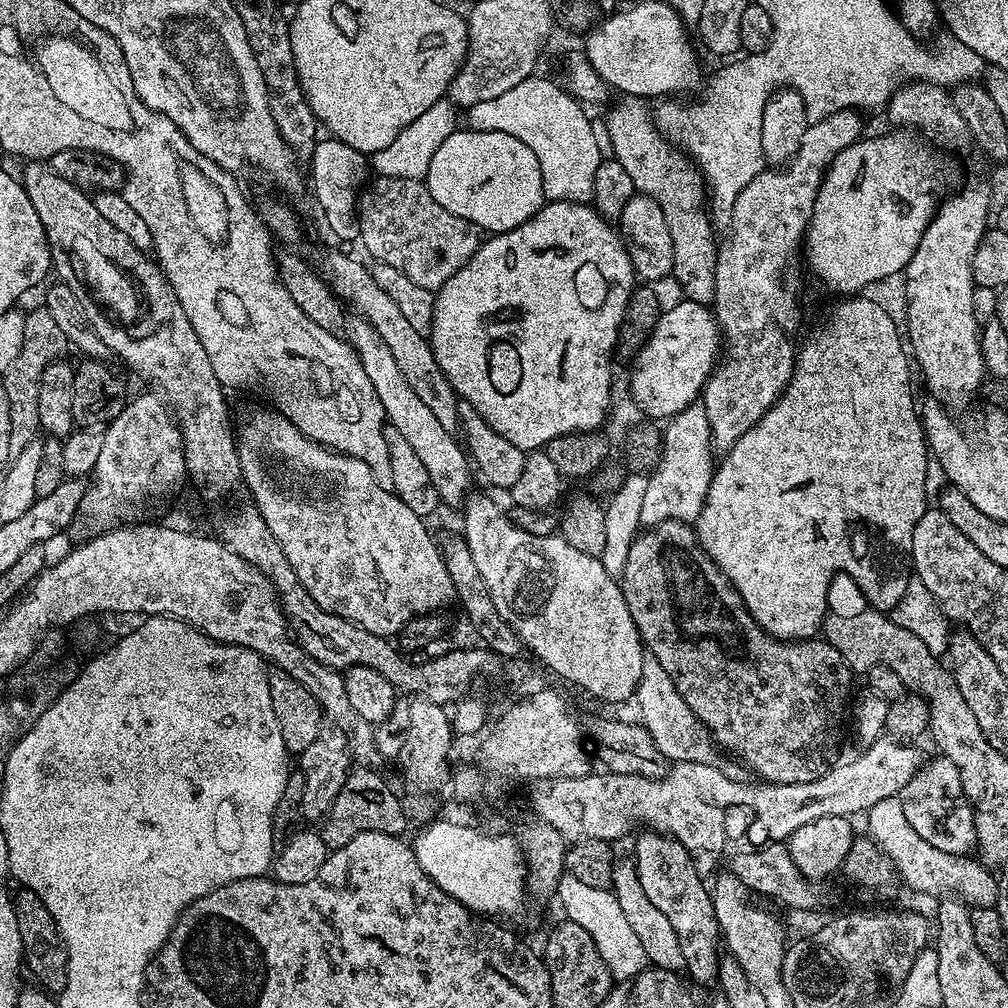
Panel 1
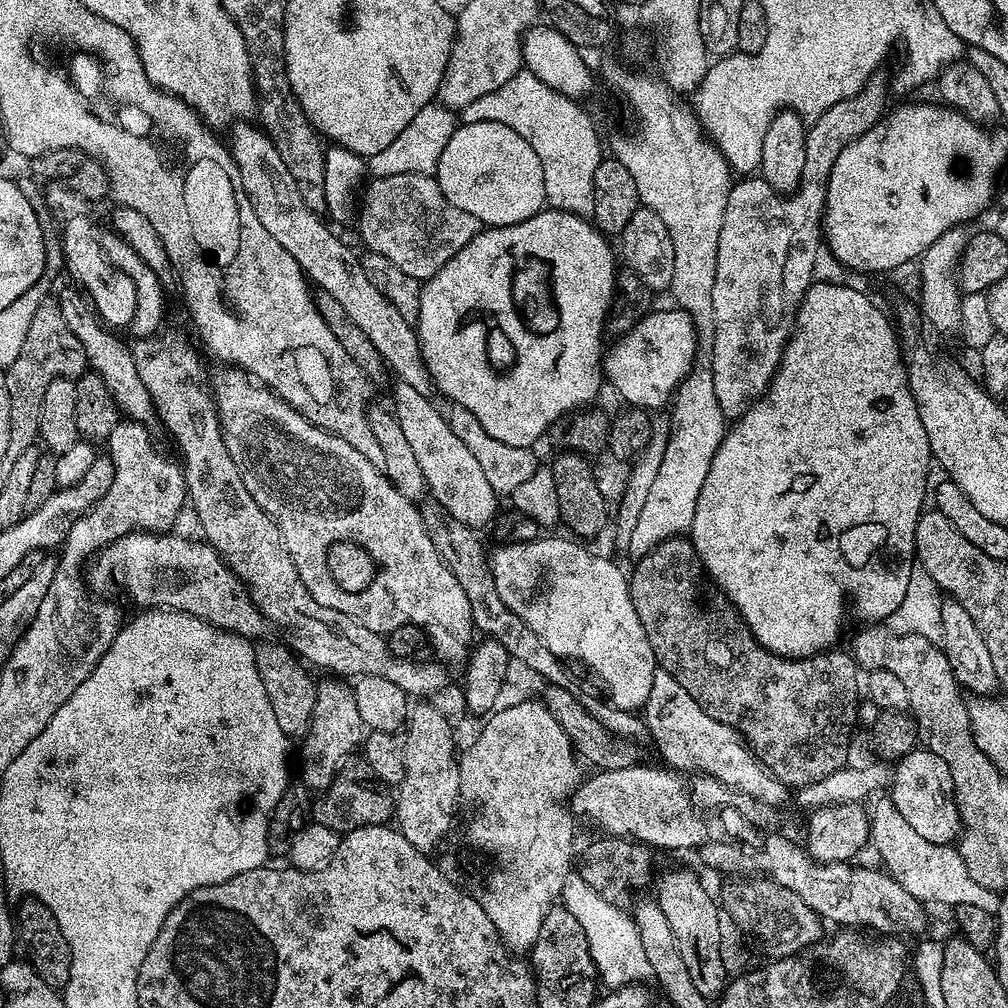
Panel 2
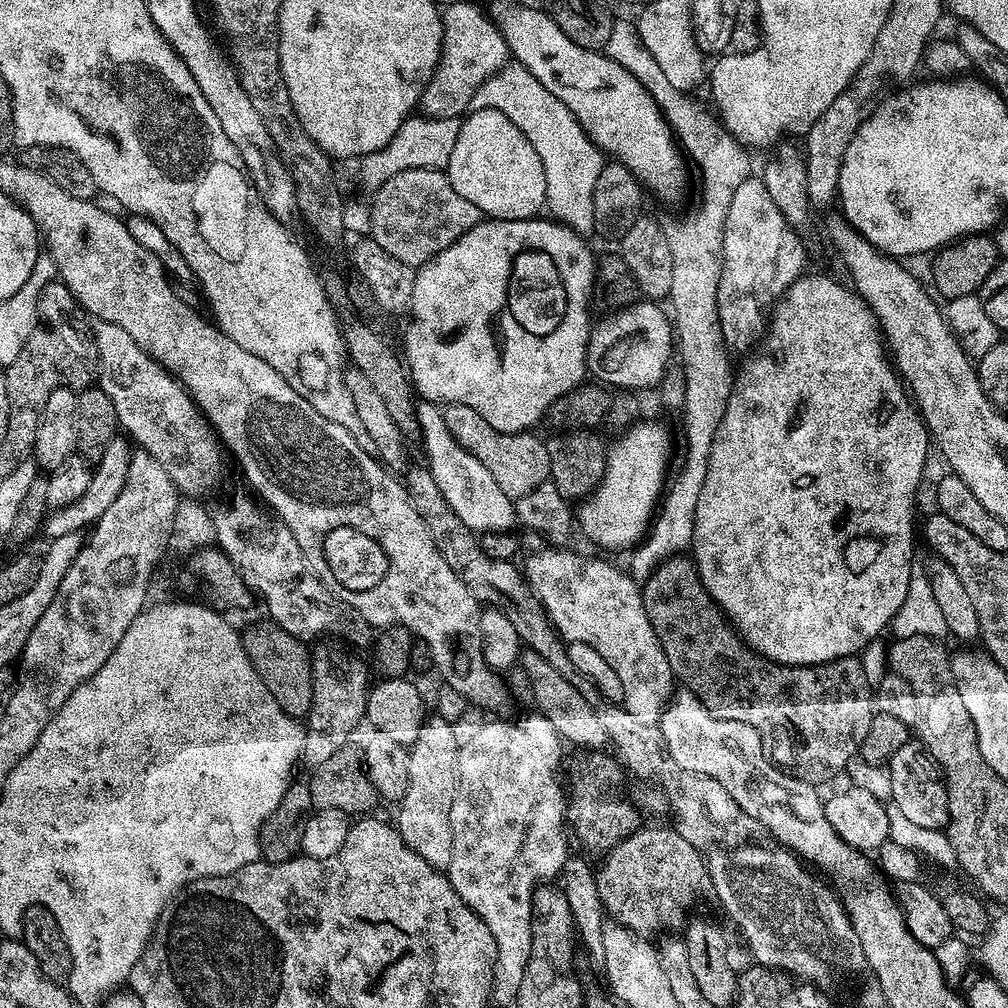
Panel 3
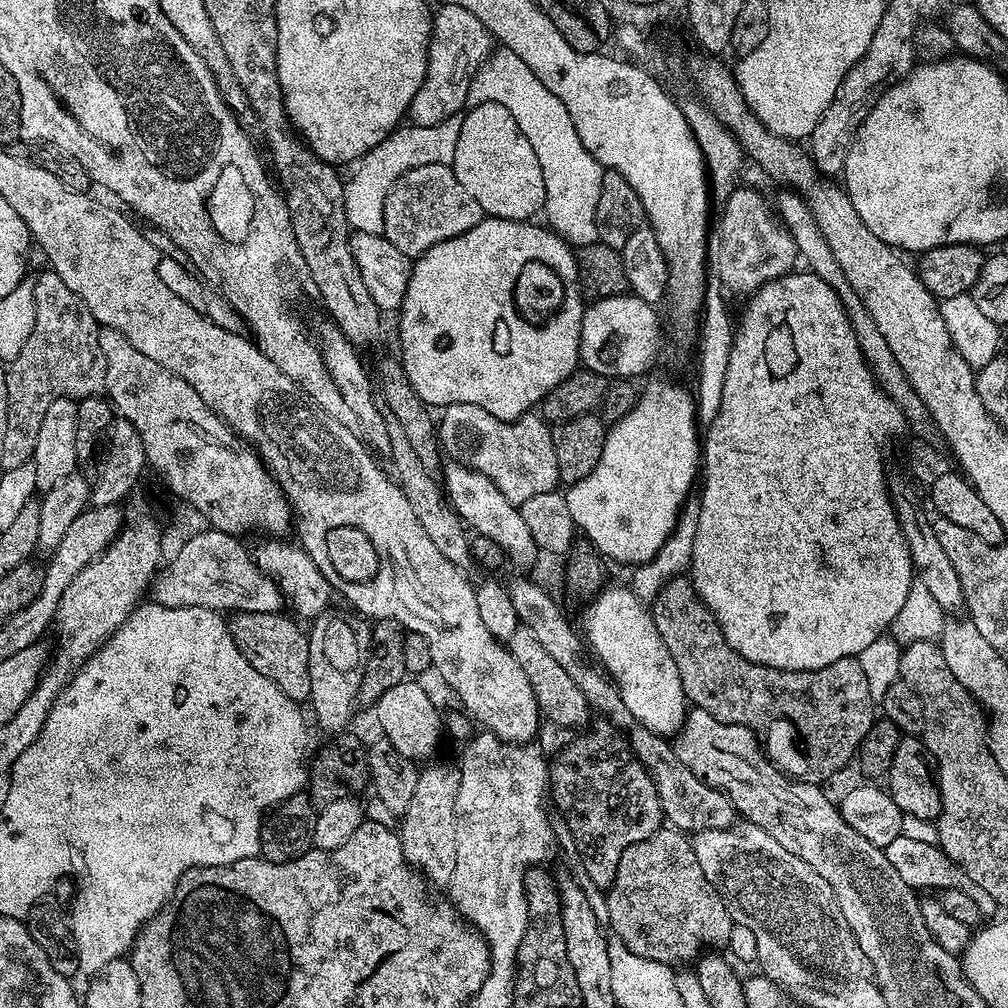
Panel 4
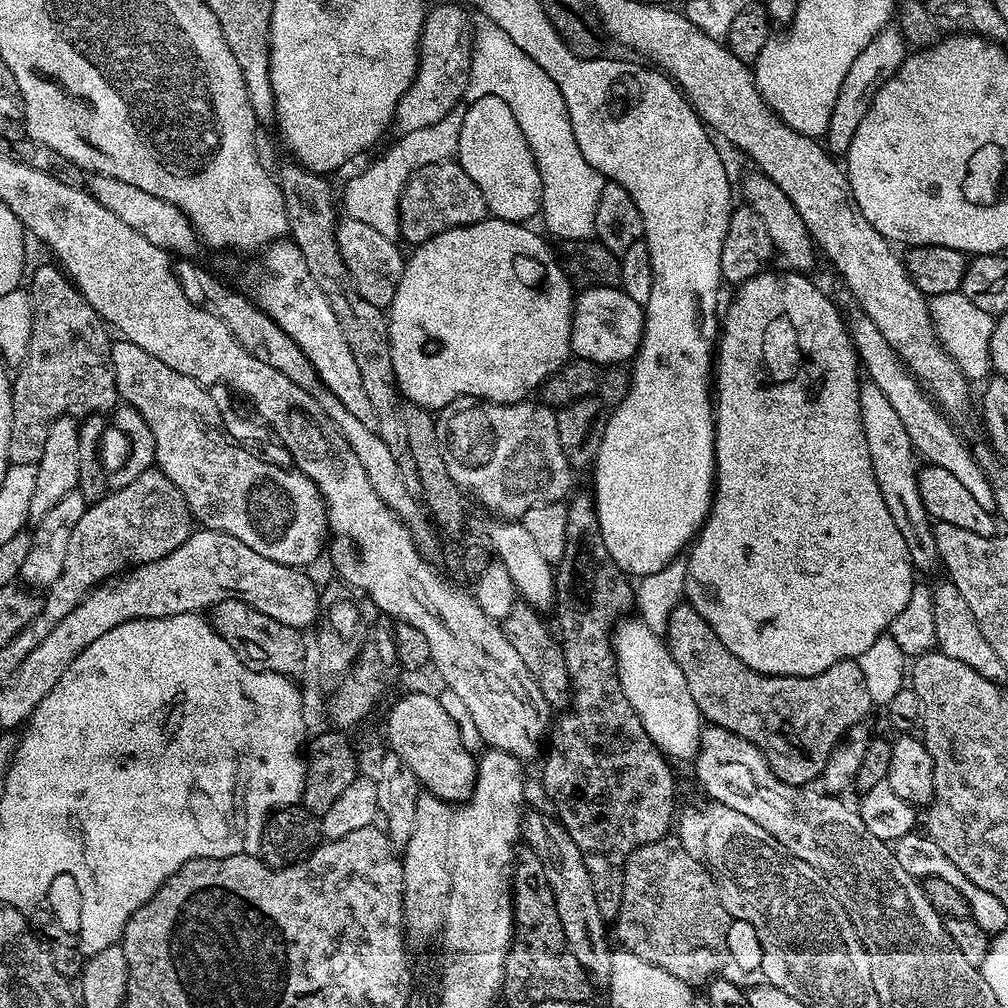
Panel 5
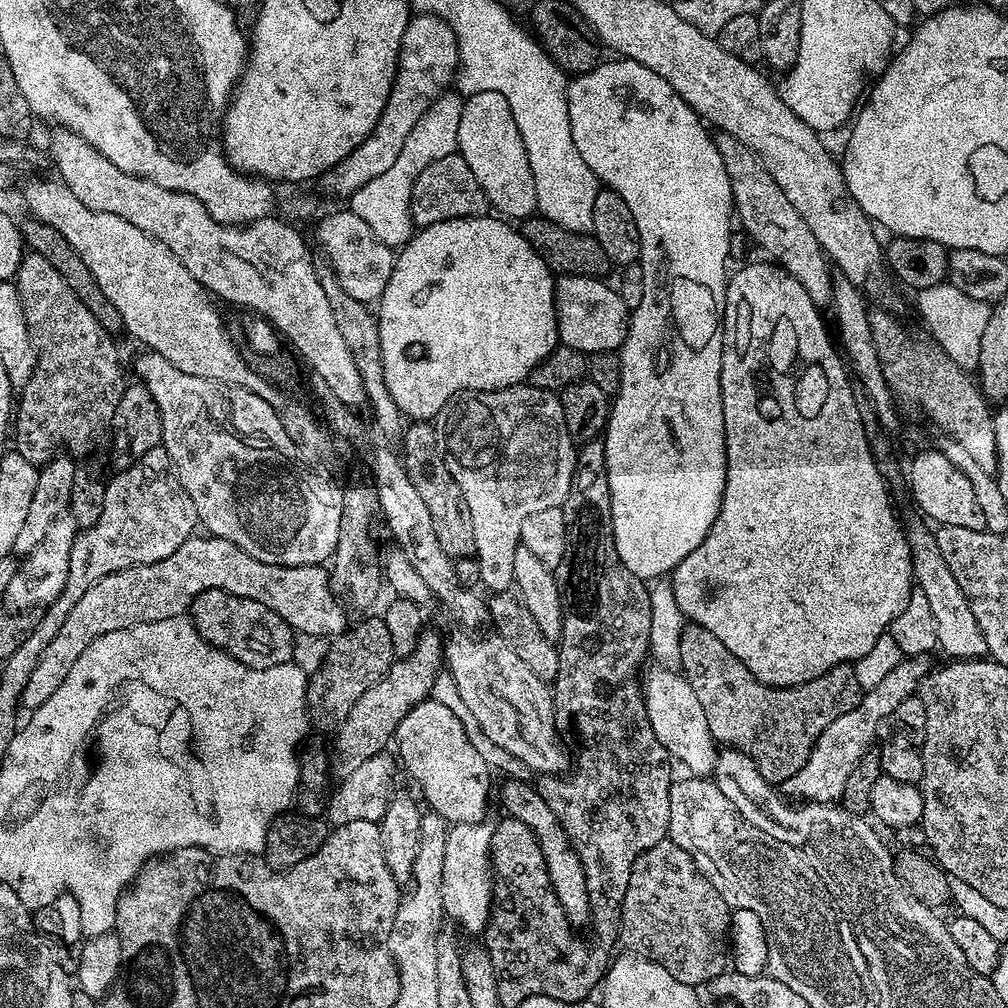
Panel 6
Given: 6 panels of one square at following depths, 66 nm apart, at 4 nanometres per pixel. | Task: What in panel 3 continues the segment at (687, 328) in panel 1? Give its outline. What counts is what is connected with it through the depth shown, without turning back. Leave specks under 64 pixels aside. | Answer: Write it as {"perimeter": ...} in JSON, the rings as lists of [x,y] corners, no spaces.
{"perimeter":[[[637,302],[613,312],[616,312],[613,316],[597,324],[595,321],[588,334],[588,370],[591,379],[612,390],[656,388],[674,356],[671,322],[656,302]]]}

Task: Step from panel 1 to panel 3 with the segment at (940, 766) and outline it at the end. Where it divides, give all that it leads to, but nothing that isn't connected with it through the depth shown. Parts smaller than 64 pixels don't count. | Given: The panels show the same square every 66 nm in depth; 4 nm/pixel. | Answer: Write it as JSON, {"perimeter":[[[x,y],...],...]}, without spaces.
{"perimeter":[[[909,742],[894,750],[886,765],[888,788],[892,791],[895,811],[902,814],[916,828],[925,828],[928,832],[947,829],[948,791],[944,785],[944,771],[927,748],[919,742]]]}

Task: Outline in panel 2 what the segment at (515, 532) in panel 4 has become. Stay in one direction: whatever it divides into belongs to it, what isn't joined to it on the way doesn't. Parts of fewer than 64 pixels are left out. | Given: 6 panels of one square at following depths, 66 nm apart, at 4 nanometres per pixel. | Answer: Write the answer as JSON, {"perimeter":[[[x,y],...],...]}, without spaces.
{"perimeter":[[[397,383],[392,392],[390,411],[396,416],[398,426],[402,426],[402,434],[416,457],[428,483],[431,499],[437,500],[445,510],[458,522],[468,524],[472,528],[483,529],[483,524],[488,524],[497,519],[496,500],[498,494],[490,486],[482,466],[474,459],[474,454],[462,443],[462,438],[450,430],[447,415],[439,412],[431,404],[428,396],[418,394],[413,387]]]}

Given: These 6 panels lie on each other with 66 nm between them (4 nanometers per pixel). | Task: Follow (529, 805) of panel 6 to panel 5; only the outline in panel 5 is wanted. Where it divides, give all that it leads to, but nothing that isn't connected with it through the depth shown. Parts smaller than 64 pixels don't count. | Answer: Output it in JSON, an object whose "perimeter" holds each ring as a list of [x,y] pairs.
{"perimeter":[[[533,810],[527,811],[521,819],[521,837],[538,858],[539,871],[546,876],[547,885],[554,896],[558,920],[562,923],[567,948],[583,966],[593,985],[607,987],[613,951],[608,948],[604,928],[606,921],[602,917],[597,899],[594,898],[593,883],[590,882],[590,874],[586,870],[581,848],[555,817]]]}

